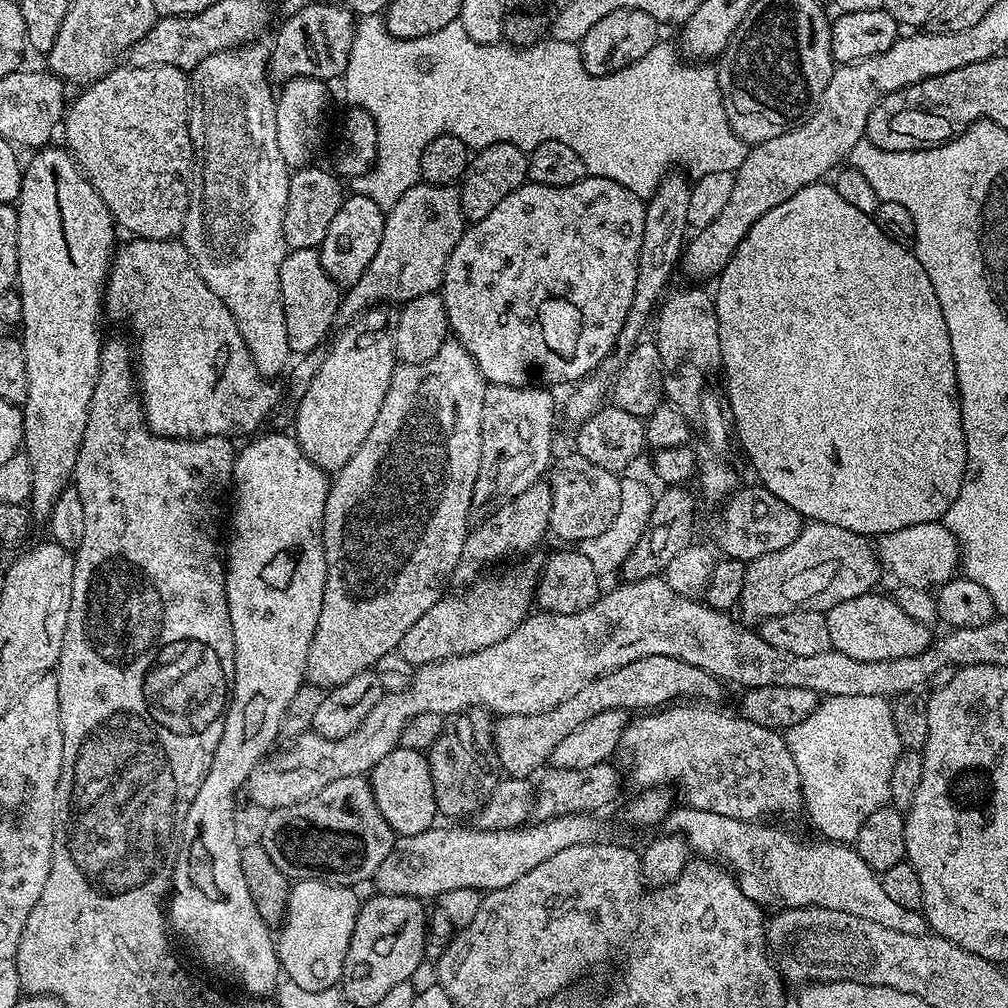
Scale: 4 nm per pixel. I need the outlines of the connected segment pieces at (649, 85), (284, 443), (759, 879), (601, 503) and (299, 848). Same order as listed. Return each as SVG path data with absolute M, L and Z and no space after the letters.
M379 15L361 16L356 20L356 33L350 50L350 58L346 62L342 83L344 83L344 92L348 95L349 101L347 103L363 108L365 112L370 114L370 118L374 118L376 160L368 171L360 176L351 177L351 191L358 196L374 198L374 202L378 202L378 206L382 209L392 208L394 202L398 202L398 198L402 198L402 194L406 194L406 190L410 190L416 184L421 183L420 155L422 150L426 150L426 146L430 146L430 142L439 136L462 138L462 142L466 142L469 149L472 150L479 150L497 143L513 144L527 153L547 140L566 142L566 146L570 146L570 150L574 150L574 154L578 154L578 158L582 158L587 175L610 178L614 182L618 182L618 186L626 186L626 190L630 190L635 196L641 198L647 198L654 194L654 190L660 184L660 181L671 169L668 168L671 164L681 164L685 168L683 171L692 178L699 178L706 174L718 174L719 172L735 174L742 166L742 162L748 157L750 148L749 145L738 138L738 134L734 134L734 130L730 130L730 122L726 118L726 110L718 86L716 68L712 66L707 68L708 66L704 62L685 62L675 43L664 44L664 42L658 42L650 51L642 54L642 58L638 58L638 62L634 62L625 68L619 68L617 72L607 72L605 76L592 76L585 70L583 62L580 61L579 47L571 40L545 38L538 44L531 44L528 48L513 48L504 42L476 44L474 38L470 38L470 34L466 34L466 30L459 22L450 26L442 26L442 30L438 30L434 34L426 34L422 38L399 40L389 34L387 28L384 27L383 19Z
M272 432L269 436L262 436L264 434L257 435L255 438L249 439L248 444L243 449L242 447L236 453L236 465L232 471L232 483L231 487L236 488L236 505L232 508L232 537L228 540L228 556L226 552L226 567L224 570L224 589L226 590L226 602L228 603L228 609L230 610L230 630L234 634L234 678L232 679L232 695L228 698L228 713L224 716L224 729L222 730L222 738L218 738L218 750L214 750L214 758L210 762L210 770L206 774L206 778L202 778L202 786L198 786L198 794L194 794L194 802L190 806L190 810L186 810L186 818L181 820L178 825L178 847L176 849L176 860L172 863L172 887L170 889L170 903L166 908L166 919L170 925L171 931L176 932L185 940L186 943L192 947L192 952L205 964L208 968L213 968L216 972L221 972L224 976L229 976L236 984L241 984L245 988L247 995L252 998L264 998L269 994L275 993L278 985L282 980L282 969L280 967L280 959L276 953L276 941L274 939L273 933L268 933L270 931L270 925L262 918L262 914L258 914L258 906L254 906L254 902L250 898L250 890L246 890L246 877L242 875L242 858L240 857L240 849L242 847L241 841L236 841L236 795L241 795L242 789L247 785L250 774L258 765L260 765L261 760L265 759L273 751L272 743L275 742L276 736L281 735L280 723L282 718L286 714L286 706L290 706L290 698L294 698L294 694L298 694L298 690L304 687L306 683L306 677L304 671L306 670L306 658L310 654L310 642L314 638L314 630L318 626L318 614L322 612L322 594L326 590L326 554L324 553L324 543L322 542L322 526L324 525L324 511L326 510L326 498L328 497L328 485L330 483L329 473L321 470L314 462L310 462L310 458L306 458L306 454L300 451L300 445L297 444L295 435L288 434L288 436L283 436L280 432Z
M687 806L673 807L663 822L663 827L669 833L684 837L685 844L697 857L723 865L736 879L736 885L740 887L742 894L761 907L774 906L773 908L782 910L808 907L838 910L839 913L852 914L854 917L875 922L878 926L898 933L915 936L923 936L927 933L927 920L923 913L910 911L904 906L895 904L882 888L880 876L866 866L866 862L863 862L853 847L838 842L804 844L794 840L788 833L766 825L767 823L764 822L726 818L726 814L710 814L708 810Z
M579 454L571 455L564 456L561 460L559 457L550 468L552 505L548 526L553 537L556 535L560 540L579 542L598 537L598 534L602 534L614 521L621 501L619 494L621 477L590 462L590 458L582 458Z
M351 776L350 778L338 778L338 782L330 782L330 786L322 786L322 790L318 790L318 794L314 794L310 798L306 798L302 802L298 802L294 806L282 806L281 808L273 808L267 813L268 816L264 820L264 829L258 836L259 843L264 845L266 854L270 854L270 859L274 862L274 866L278 866L278 870L282 870L282 874L288 876L289 881L298 880L321 880L327 884L342 884L345 886L357 886L363 880L371 881L376 875L378 866L382 866L382 862L386 859L386 854L390 854L394 843L394 833L391 826L382 818L382 814L378 810L378 806L374 802L374 794L372 793L371 783L364 776Z

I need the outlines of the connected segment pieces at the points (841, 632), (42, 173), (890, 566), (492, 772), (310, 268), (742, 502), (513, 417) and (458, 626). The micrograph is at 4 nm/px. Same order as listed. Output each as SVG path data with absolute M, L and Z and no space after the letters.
M870 591L865 596L846 598L846 602L838 602L838 606L828 609L826 630L830 632L831 651L862 662L882 662L890 658L910 658L930 647L934 633L929 625L914 622L891 595L876 595L875 591Z
M45 146L35 153L32 161L27 161L20 178L20 199L16 201L16 217L18 218L18 266L16 267L16 284L22 298L22 318L20 324L24 328L22 343L26 354L26 378L30 381L30 390L26 402L22 405L24 415L24 439L23 451L30 458L30 470L34 470L34 490L30 501L30 511L37 521L47 521L48 515L54 510L54 502L58 502L58 494L66 490L73 483L78 462L78 450L82 446L82 438L86 430L86 422L90 414L90 398L94 398L94 382L98 382L98 366L100 365L100 349L102 347L102 335L100 336L100 312L102 316L102 293L108 278L108 269L112 262L114 249L117 247L117 225L112 219L110 210L102 198L90 186L83 171L76 165L71 152L67 147L52 148Z
M940 520L918 522L918 526L906 526L902 530L888 532L875 541L874 547L876 549L876 557L880 560L881 569L887 575L889 572L896 579L895 583L897 585L905 584L915 588L935 590L941 584L945 584L948 580L953 579L961 567L960 544L954 538L954 534L950 534L950 530Z
M483 708L454 712L445 719L442 734L438 734L438 738L426 750L430 782L434 782L436 811L441 817L475 817L495 790L498 783L498 765L493 731L493 713L485 712Z
M315 248L291 249L282 262L282 270L278 274L278 282L280 283L280 297L284 307L284 317L286 318L288 351L292 354L313 352L315 348L319 348L325 343L324 339L326 339L325 341L329 339L328 331L334 328L336 324L336 315L340 309L342 299L342 289L340 285L333 282L330 274L326 274L326 270L322 270L320 254Z
M762 486L756 488L737 487L736 491L724 501L720 512L720 548L727 559L751 562L762 558L767 552L782 550L782 546L790 546L794 538L804 529L806 523L782 498L774 498L770 490Z
M488 384L482 398L482 458L478 462L478 478L474 482L473 509L495 510L514 499L532 484L541 483L540 476L553 463L552 423L558 420L558 400L544 386L515 388Z
M524 578L496 580L487 586L476 584L469 587L462 598L456 598L451 594L442 596L430 610L422 614L422 618L418 618L418 621L406 630L399 642L397 655L403 657L406 664L417 668L434 661L465 656L467 653L474 653L500 642L512 634L529 615L534 596L527 584Z

